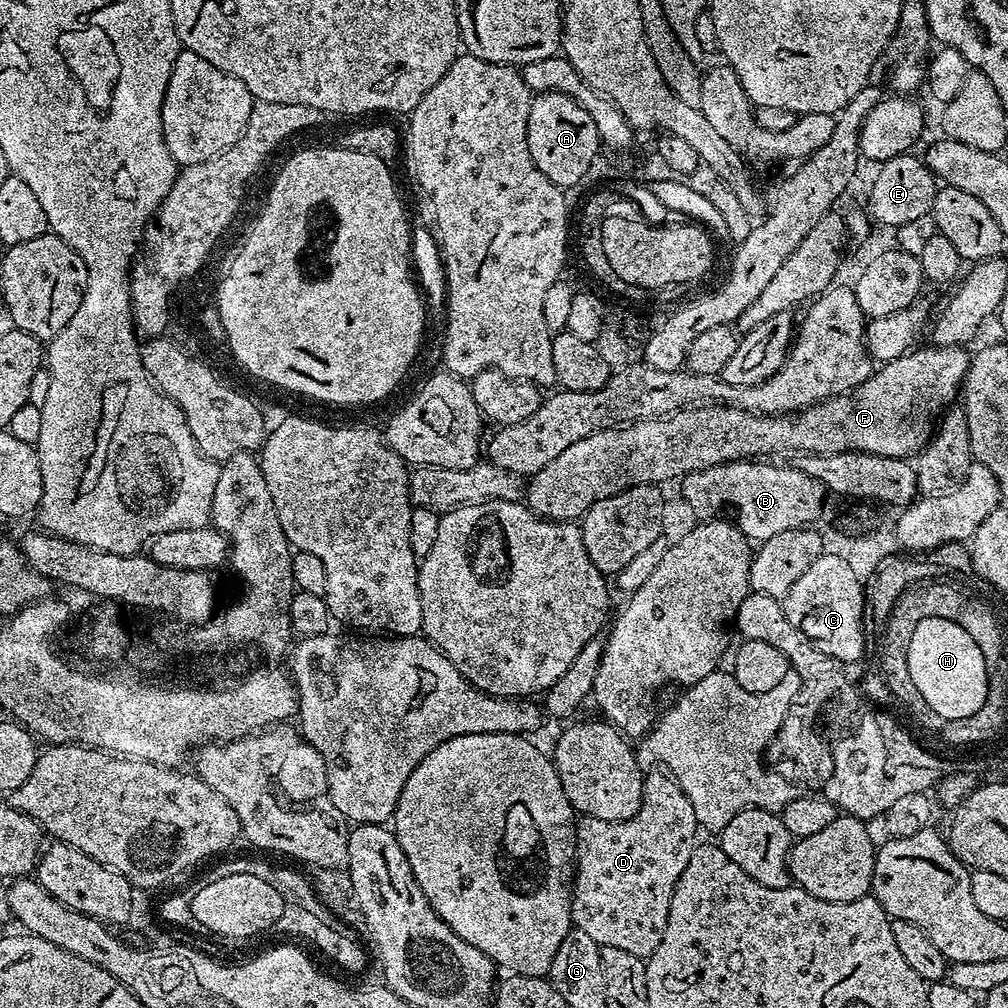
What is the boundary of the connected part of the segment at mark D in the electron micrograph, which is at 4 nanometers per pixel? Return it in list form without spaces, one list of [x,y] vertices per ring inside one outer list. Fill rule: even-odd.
[[[649,771],[644,777],[642,806],[629,820],[576,820],[576,858],[572,878],[572,923],[582,934],[594,938],[601,948],[618,946],[629,954],[647,958],[658,950],[658,942],[666,934],[666,918],[670,918],[670,898],[674,886],[690,862],[690,854],[698,843],[698,825],[690,798],[682,794],[680,783],[663,771]]]

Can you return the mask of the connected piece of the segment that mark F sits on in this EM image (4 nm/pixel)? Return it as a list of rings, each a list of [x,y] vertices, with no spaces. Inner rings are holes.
[[[942,344],[939,346],[917,346],[912,351],[907,352],[905,356],[894,358],[889,364],[880,364],[873,371],[870,378],[866,378],[866,382],[862,382],[851,392],[843,392],[840,396],[831,396],[829,400],[824,400],[820,404],[812,404],[808,408],[804,408],[800,412],[790,412],[787,414],[757,414],[748,412],[744,408],[737,408],[730,404],[722,404],[719,402],[704,402],[699,406],[685,406],[679,412],[672,413],[671,416],[661,416],[659,418],[645,418],[623,426],[607,428],[606,430],[598,430],[594,434],[590,434],[590,438],[582,438],[578,442],[574,442],[574,446],[566,446],[566,450],[562,450],[562,454],[558,454],[558,458],[554,458],[554,462],[546,462],[546,466],[542,470],[535,472],[526,484],[526,503],[537,516],[546,520],[559,520],[561,522],[576,522],[583,517],[590,506],[594,506],[594,502],[598,502],[602,498],[610,498],[614,494],[624,492],[627,488],[633,488],[639,484],[663,485],[663,480],[672,480],[675,478],[683,478],[692,471],[706,470],[707,467],[720,463],[729,463],[731,460],[751,460],[753,458],[768,458],[771,452],[796,452],[795,454],[834,454],[835,452],[869,452],[870,454],[878,454],[879,456],[899,456],[901,458],[912,458],[919,453],[920,449],[928,443],[934,432],[934,425],[937,423],[938,417],[953,403],[952,400],[961,395],[964,376],[968,372],[970,363],[969,349],[964,346],[954,344]]]

